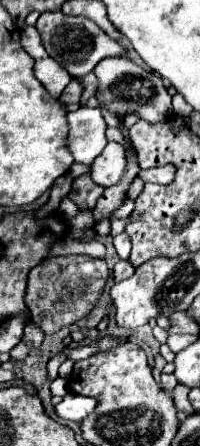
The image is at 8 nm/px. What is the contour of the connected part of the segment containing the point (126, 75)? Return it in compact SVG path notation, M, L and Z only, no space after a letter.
M106 57L96 65L94 73L98 77L98 87L96 87L98 109L108 109L112 115L136 113L140 119L144 119L148 123L160 123L172 115L172 97L166 91L162 79L158 75L144 73L130 59Z

